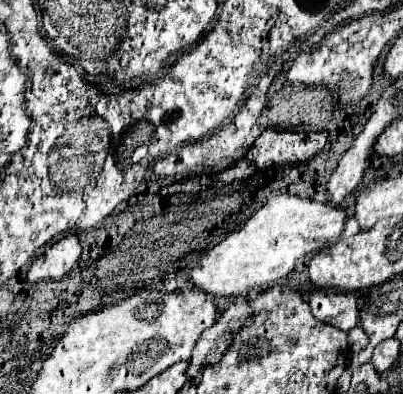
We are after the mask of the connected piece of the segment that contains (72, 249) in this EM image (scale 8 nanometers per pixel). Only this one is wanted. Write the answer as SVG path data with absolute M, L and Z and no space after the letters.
M67 235L65 239L53 243L43 255L35 259L31 269L27 271L27 281L43 281L43 279L55 279L55 275L65 275L71 265L77 263L81 255L81 245L75 235Z

